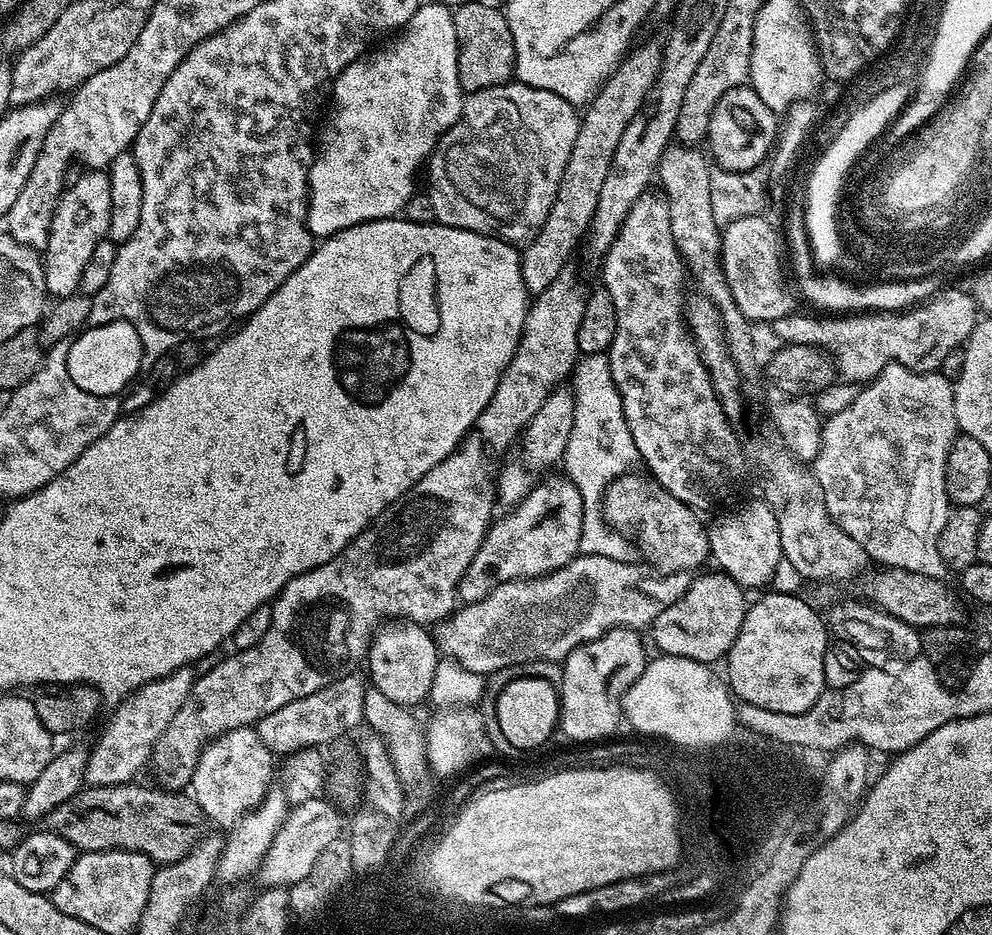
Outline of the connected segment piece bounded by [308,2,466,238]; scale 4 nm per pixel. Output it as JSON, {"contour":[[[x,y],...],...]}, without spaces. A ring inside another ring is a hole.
{"contour":[[[438,2],[421,3],[420,9],[408,19],[408,23],[395,37],[397,40],[389,48],[382,49],[377,56],[369,55],[367,59],[361,58],[350,62],[344,67],[344,71],[340,73],[335,84],[332,85],[330,104],[336,107],[336,113],[332,116],[332,141],[321,152],[319,149],[315,153],[312,169],[308,175],[308,228],[313,237],[327,238],[333,236],[335,232],[341,232],[344,228],[349,228],[355,224],[365,224],[368,220],[386,220],[395,217],[397,214],[403,213],[406,202],[417,191],[416,171],[419,168],[421,171],[425,167],[426,161],[436,151],[440,139],[458,123],[464,109],[466,93],[460,87],[460,79],[458,78],[458,42],[454,34],[452,13],[453,9],[442,6]]]}

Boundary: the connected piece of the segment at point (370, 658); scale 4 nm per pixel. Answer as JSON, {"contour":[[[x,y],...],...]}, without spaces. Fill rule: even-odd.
{"contour":[[[388,622],[377,631],[368,647],[366,665],[371,687],[377,688],[396,702],[405,706],[415,706],[429,699],[431,683],[434,682],[438,661],[438,644],[427,627],[411,622]]]}

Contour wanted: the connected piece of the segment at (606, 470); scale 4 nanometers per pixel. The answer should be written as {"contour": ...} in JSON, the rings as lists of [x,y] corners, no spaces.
{"contour":[[[605,353],[581,355],[577,359],[570,377],[570,391],[574,402],[574,422],[562,459],[562,472],[570,478],[570,482],[574,482],[574,486],[578,486],[578,494],[582,494],[584,521],[580,552],[586,556],[631,561],[634,556],[633,541],[627,535],[608,527],[602,511],[604,489],[613,480],[631,473],[635,469],[632,467],[640,460],[630,426],[626,426],[622,398],[614,386],[610,362]]]}

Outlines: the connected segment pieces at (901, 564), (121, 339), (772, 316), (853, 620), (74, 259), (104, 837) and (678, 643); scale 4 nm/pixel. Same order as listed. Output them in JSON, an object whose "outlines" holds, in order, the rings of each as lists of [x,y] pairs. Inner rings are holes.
{"outlines":[[[[901,364],[886,366],[874,379],[867,381],[857,391],[854,402],[850,402],[850,406],[846,406],[846,410],[838,410],[838,414],[827,417],[823,421],[820,429],[820,449],[815,460],[811,461],[810,464],[810,471],[822,490],[830,518],[839,528],[846,530],[846,534],[850,534],[850,538],[854,538],[854,542],[858,542],[858,546],[862,546],[862,550],[866,550],[869,561],[876,563],[877,560],[877,565],[887,568],[901,568],[902,570],[910,570],[914,574],[926,574],[935,580],[941,579],[946,572],[942,562],[942,554],[938,548],[938,538],[942,534],[942,526],[946,526],[950,504],[944,481],[946,460],[951,444],[958,435],[956,419],[954,418],[953,381],[949,377],[947,380],[946,377],[940,375],[939,371],[915,372]]],[[[98,324],[88,330],[78,329],[66,350],[68,378],[90,400],[125,400],[134,381],[141,375],[136,366],[138,342],[126,324]]],[[[757,214],[727,221],[720,238],[720,264],[724,268],[730,294],[749,322],[771,322],[794,312],[792,292],[788,289],[790,280],[786,275],[786,244],[781,229],[779,232],[772,228],[771,222],[762,217]]],[[[846,600],[838,603],[827,612],[826,622],[835,639],[850,641],[867,667],[887,667],[892,664],[892,660],[909,660],[921,655],[923,651],[919,629],[864,600]]],[[[84,170],[76,181],[69,183],[56,203],[50,234],[42,249],[44,290],[49,297],[75,296],[80,291],[82,270],[94,254],[94,246],[108,235],[110,226],[110,182],[107,171]]],[[[141,782],[119,784],[118,786],[81,787],[62,806],[50,810],[42,821],[47,831],[58,834],[76,847],[77,853],[86,852],[137,852],[148,856],[153,865],[163,866],[178,862],[192,849],[200,837],[205,835],[206,817],[191,795],[181,794],[176,790],[165,790],[163,787],[147,788]]],[[[713,571],[705,576],[697,575],[686,594],[682,594],[674,606],[666,606],[666,610],[662,610],[662,614],[658,614],[656,621],[650,625],[652,640],[663,655],[690,658],[712,666],[715,660],[723,661],[730,646],[734,646],[734,638],[738,638],[738,630],[742,630],[746,592],[724,571]]]]}

